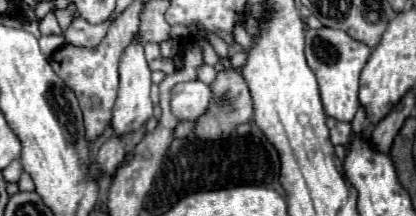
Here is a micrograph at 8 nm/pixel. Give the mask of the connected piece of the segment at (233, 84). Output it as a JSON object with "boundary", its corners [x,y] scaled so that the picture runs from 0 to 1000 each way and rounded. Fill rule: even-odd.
{"boundary":[[[567,324],[524,333],[505,407],[514,417],[514,472],[505,472],[505,509],[476,546],[471,630],[495,648],[543,639],[572,574],[606,546],[606,454],[591,370]]]}

